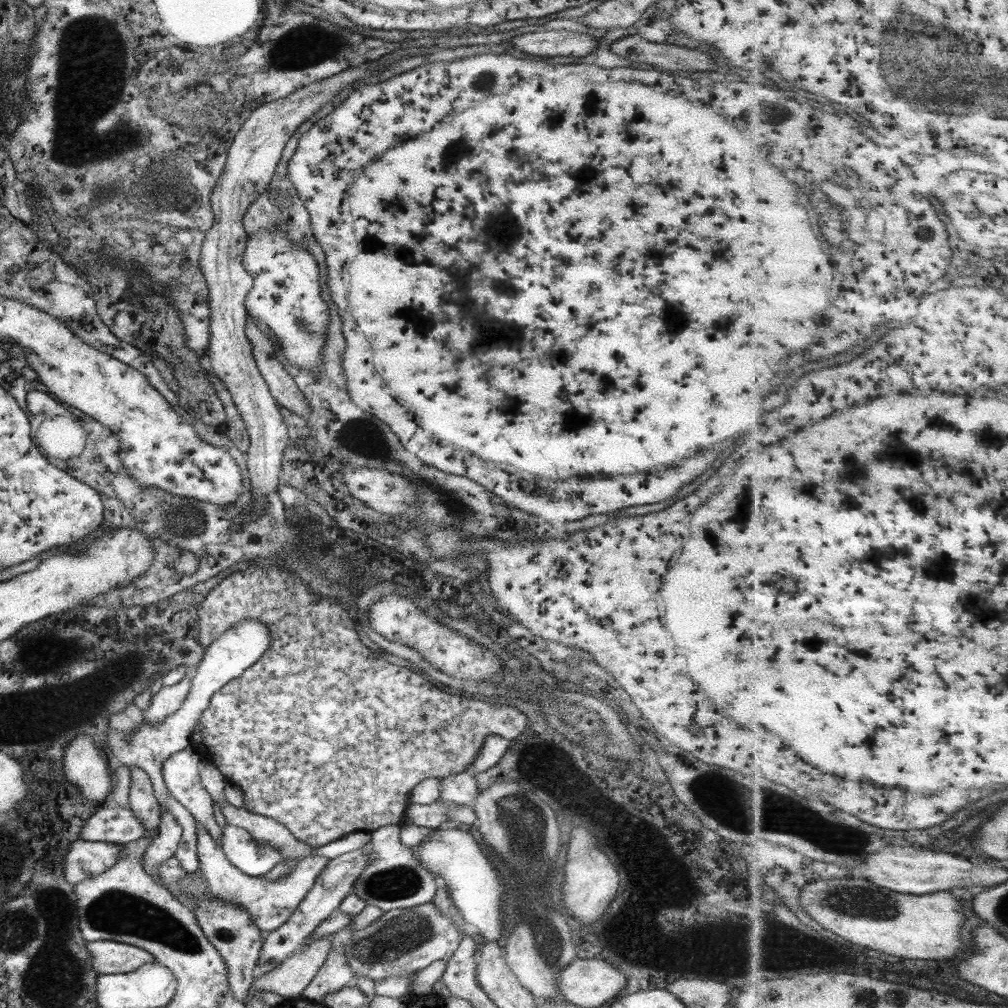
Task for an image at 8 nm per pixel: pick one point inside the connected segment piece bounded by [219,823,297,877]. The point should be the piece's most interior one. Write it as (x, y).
(252, 858)

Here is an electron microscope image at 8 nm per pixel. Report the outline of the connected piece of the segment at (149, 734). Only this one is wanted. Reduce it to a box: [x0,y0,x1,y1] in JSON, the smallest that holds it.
[105,619,269,873]

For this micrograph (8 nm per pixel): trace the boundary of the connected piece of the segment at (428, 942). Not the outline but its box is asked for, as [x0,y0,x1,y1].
[344,902,461,982]

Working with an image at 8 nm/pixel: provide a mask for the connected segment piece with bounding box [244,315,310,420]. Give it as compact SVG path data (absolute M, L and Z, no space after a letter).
M247 315L244 333L251 344L253 360L259 375L268 386L273 400L282 409L298 417L304 418L310 413L308 404L302 392L295 386L294 380L289 376L282 364L274 356L274 346L254 320Z

